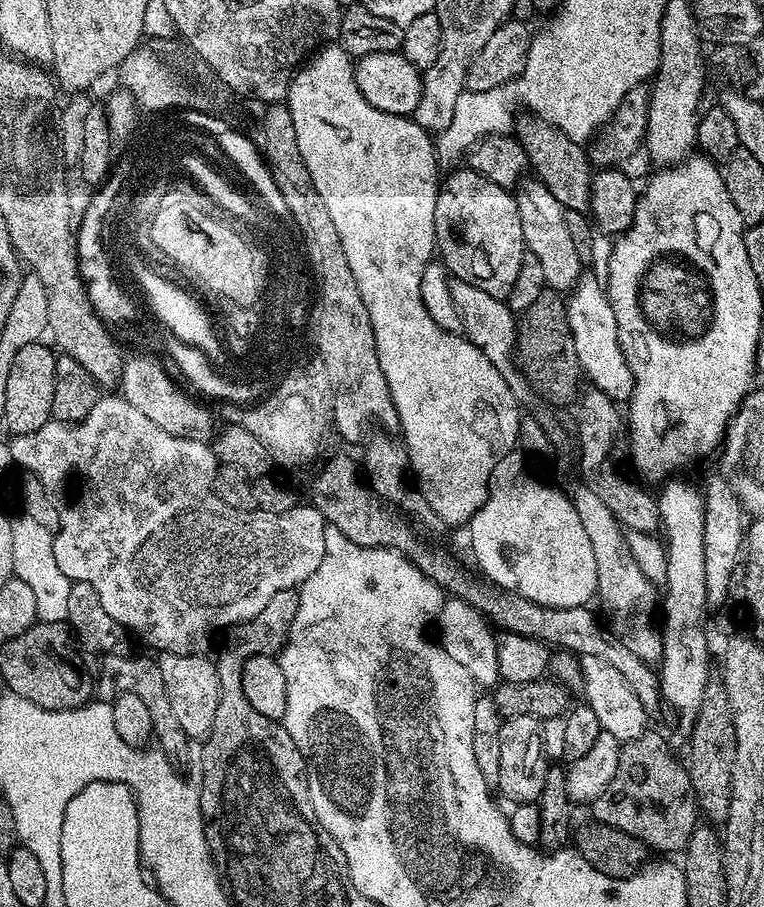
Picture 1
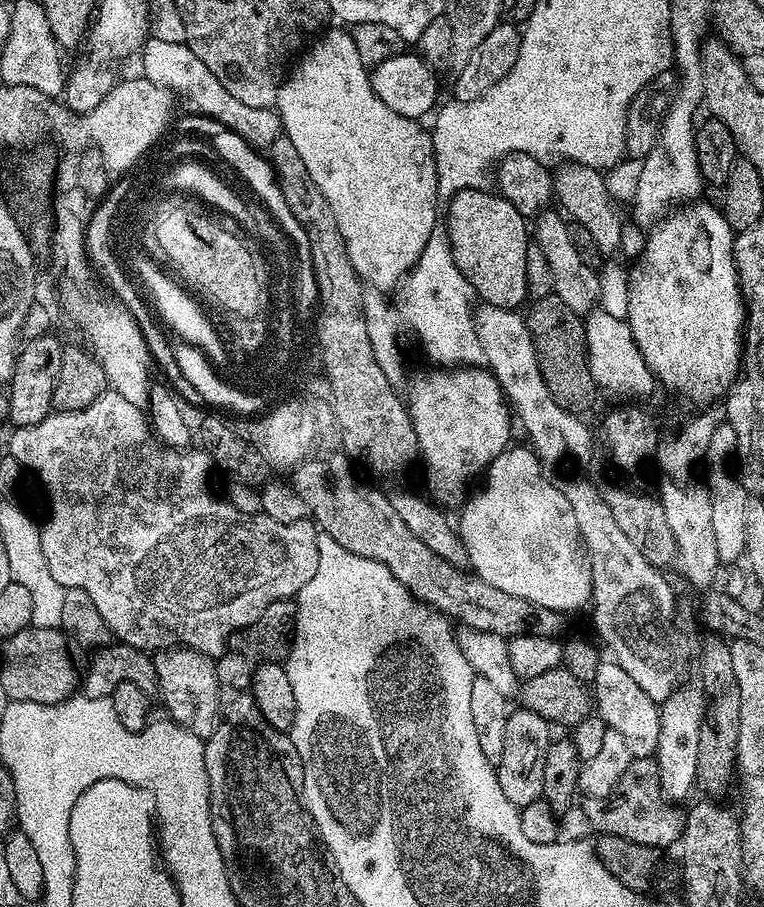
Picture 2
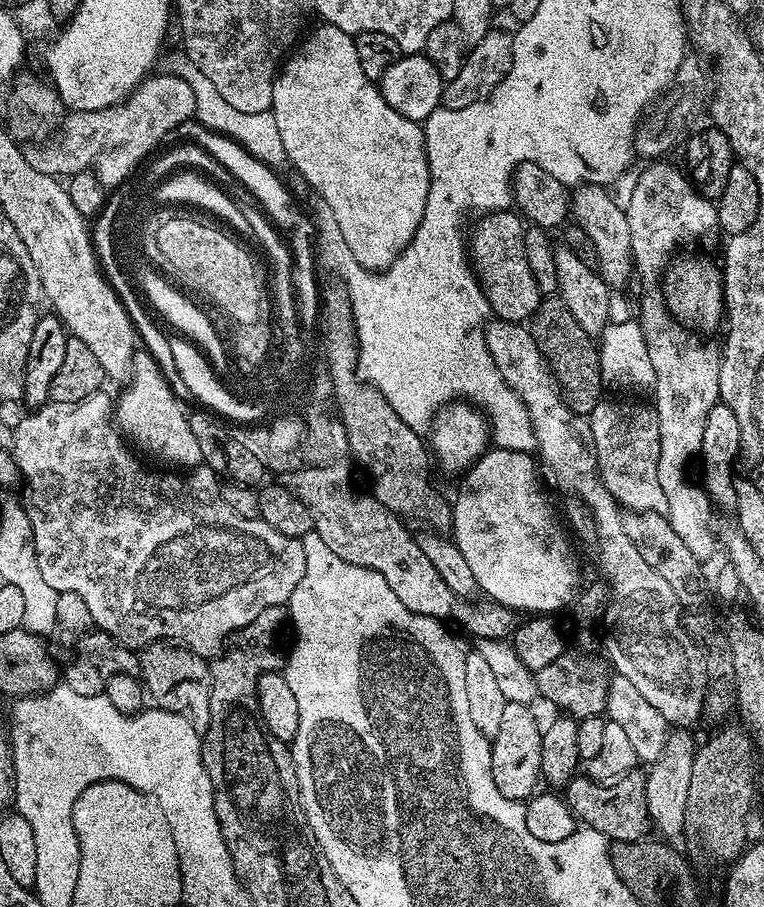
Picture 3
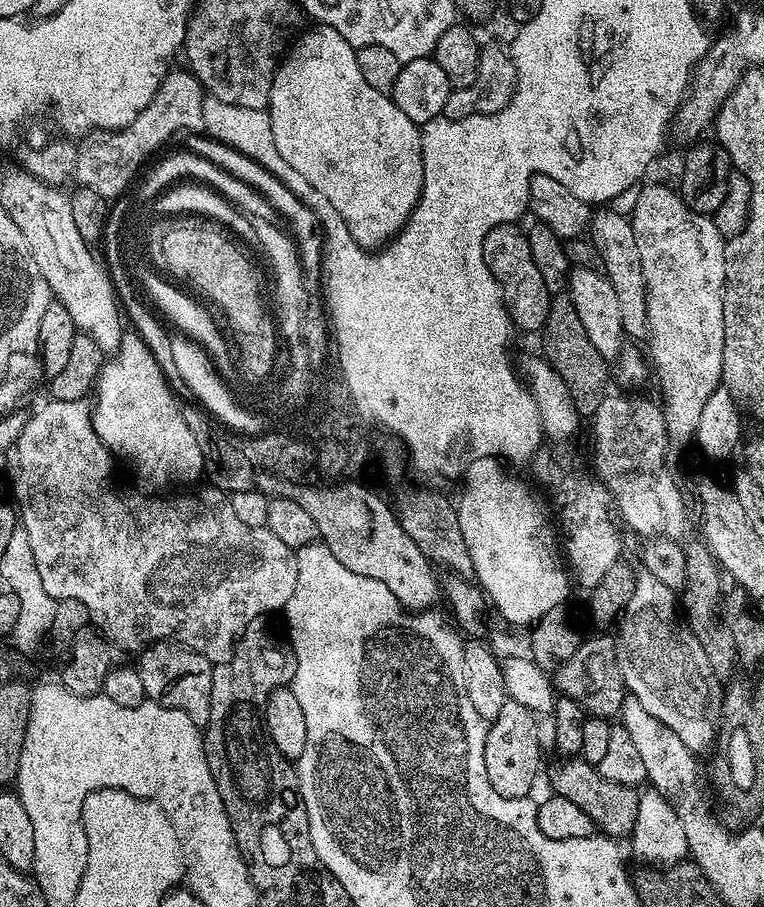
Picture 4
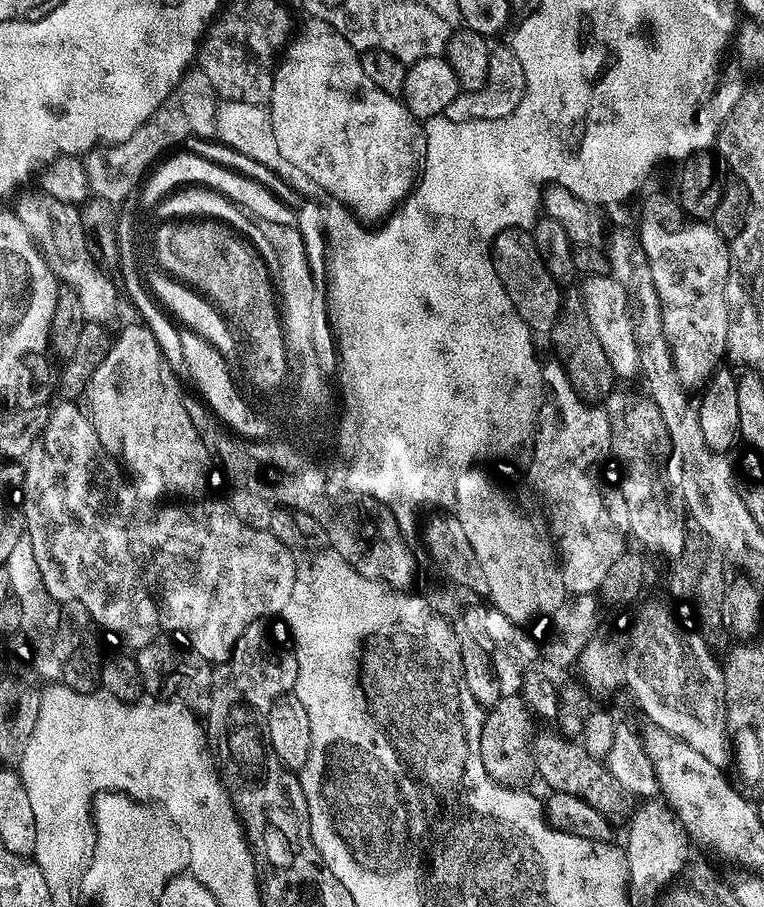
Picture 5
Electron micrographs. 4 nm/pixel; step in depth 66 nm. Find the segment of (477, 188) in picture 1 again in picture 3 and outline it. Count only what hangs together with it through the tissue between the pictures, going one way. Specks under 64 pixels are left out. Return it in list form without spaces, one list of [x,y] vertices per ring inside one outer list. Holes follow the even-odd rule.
[[[512,210],[490,212],[477,220],[476,229],[470,232],[470,263],[484,288],[491,315],[511,324],[531,321],[542,297],[530,274],[530,262],[526,262],[525,221]]]

